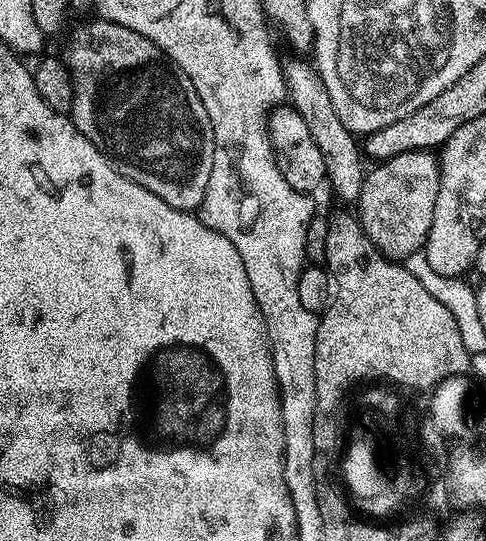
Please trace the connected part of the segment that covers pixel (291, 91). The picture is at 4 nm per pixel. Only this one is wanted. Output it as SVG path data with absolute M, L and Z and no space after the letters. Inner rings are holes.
M293 57L282 62L281 76L285 79L285 93L288 102L303 117L308 132L311 133L312 141L319 147L326 163L326 175L328 185L333 186L333 191L342 199L342 204L356 204L359 193L363 189L363 181L367 174L367 167L361 164L363 158L362 148L359 146L358 136L339 121L339 113L335 113L335 105L331 105L331 96L327 94L327 85L319 77L316 67L312 62L303 60L301 57Z

